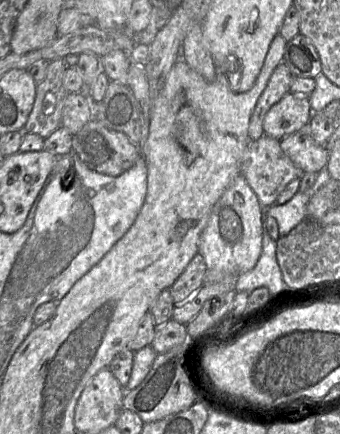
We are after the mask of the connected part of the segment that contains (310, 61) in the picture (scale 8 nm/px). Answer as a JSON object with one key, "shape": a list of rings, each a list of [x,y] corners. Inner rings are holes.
{"shape":[[[298,33],[286,42],[282,59],[293,76],[314,78],[321,72],[319,54],[309,38]]]}

